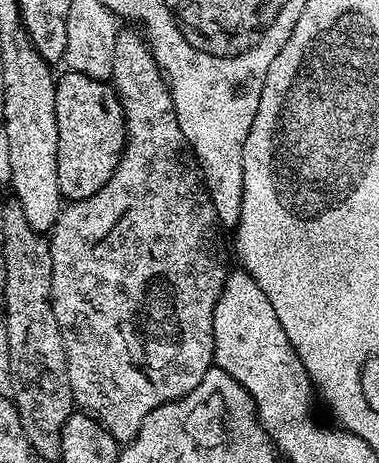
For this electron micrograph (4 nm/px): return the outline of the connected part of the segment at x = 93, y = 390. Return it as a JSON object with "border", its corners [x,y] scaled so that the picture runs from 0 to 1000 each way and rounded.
{"border":[[[330,54],[317,60],[303,80],[301,145],[293,164],[293,186],[319,214],[319,233],[330,246],[330,320],[314,339],[314,356],[303,356],[303,374],[293,374],[293,391],[261,408],[240,425],[219,434],[182,434],[164,445],[161,467],[140,488],[129,536],[135,538],[135,633],[129,648],[145,676],[145,693],[161,713],[182,821],[193,842],[195,873],[216,890],[256,905],[303,944],[311,959],[327,961],[354,948],[388,901],[420,875],[480,862],[565,790],[562,780],[562,678],[567,650],[578,650],[578,633],[604,596],[609,542],[594,536],[588,492],[573,479],[567,443],[557,443],[557,425],[541,408],[541,384],[530,380],[530,356],[509,337],[509,324],[483,296],[483,279],[472,279],[472,261],[462,253],[456,201],[435,177],[435,160],[420,149],[409,123],[393,104],[393,86],[359,56]]]}

